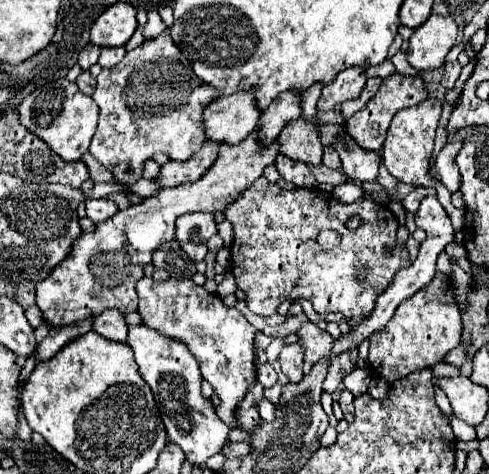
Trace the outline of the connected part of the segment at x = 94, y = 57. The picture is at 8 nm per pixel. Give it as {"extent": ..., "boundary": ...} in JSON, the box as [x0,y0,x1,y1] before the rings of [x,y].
{"extent":[78,44,100,70],"boundary":[[[86,44],[86,48],[80,52],[80,56],[78,56],[78,64],[82,66],[82,70],[88,70],[92,64],[96,64],[98,62],[98,56],[100,56],[100,46],[96,46],[96,44]]]}

